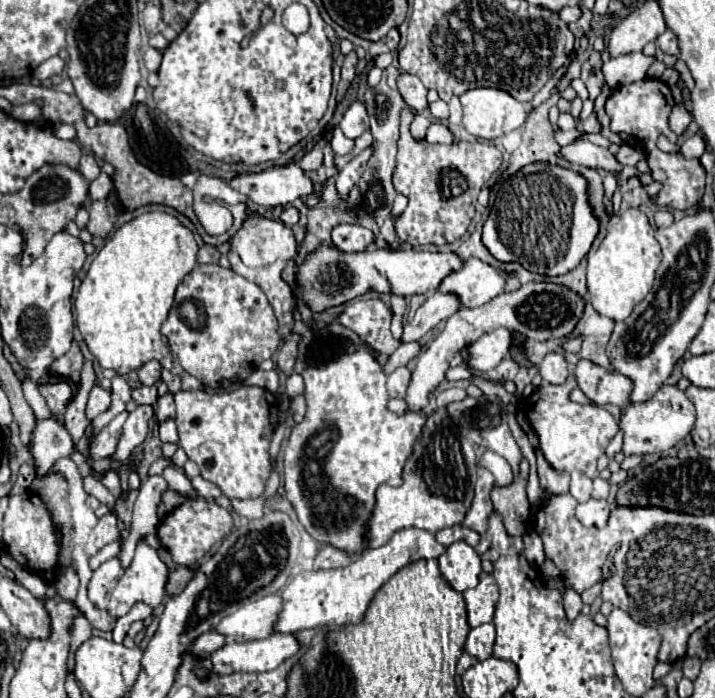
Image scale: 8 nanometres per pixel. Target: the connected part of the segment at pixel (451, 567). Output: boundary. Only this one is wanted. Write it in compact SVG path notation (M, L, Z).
M460 540L450 544L438 562L442 576L454 590L464 592L466 588L474 588L478 584L478 576L482 572L480 556L466 542Z

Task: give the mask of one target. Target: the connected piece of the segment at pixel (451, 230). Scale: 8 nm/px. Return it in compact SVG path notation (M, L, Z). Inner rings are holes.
M404 108L400 114L400 140L392 182L396 192L408 198L408 208L394 220L394 230L398 238L410 246L452 244L466 234L474 218L478 194L490 176L500 168L502 154L496 146L486 142L458 142L452 146L440 146L426 140L416 140L410 134L412 118L414 112Z

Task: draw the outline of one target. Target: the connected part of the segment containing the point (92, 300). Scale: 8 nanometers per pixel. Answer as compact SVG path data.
M162 210L146 212L132 218L130 222L122 224L112 234L112 238L108 238L108 242L102 246L102 250L90 264L90 270L82 280L74 302L78 314L76 326L82 332L90 352L102 364L102 368L112 368L118 374L128 374L130 370L136 370L150 360L158 360L166 370L172 368L168 364L172 364L174 360L168 344L162 340L160 326L168 318L178 284L198 264L196 256L198 244L194 240L194 234L184 224L180 224L176 216Z

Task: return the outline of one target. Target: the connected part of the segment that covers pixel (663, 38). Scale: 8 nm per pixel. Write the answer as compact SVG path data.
M666 30L664 34L660 34L658 38L656 38L656 44L666 52L666 54L680 54L680 50L678 50L678 38L676 38L676 34L672 32L672 30Z

